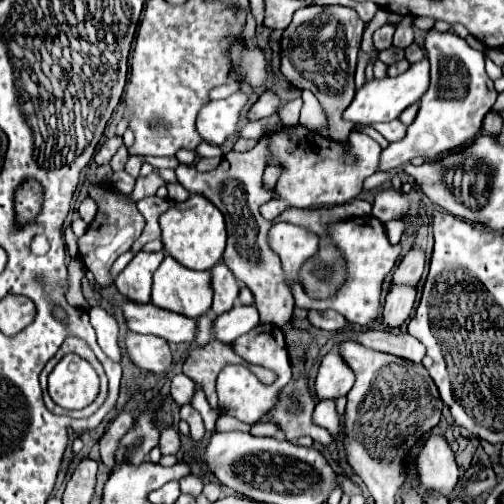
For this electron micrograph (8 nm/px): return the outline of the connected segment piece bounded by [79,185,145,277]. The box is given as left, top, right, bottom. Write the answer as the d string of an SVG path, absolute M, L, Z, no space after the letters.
M107 185L89 187L89 195L99 201L99 211L97 211L97 217L93 219L93 223L89 225L87 233L83 237L79 237L79 255L83 259L83 265L95 277L109 277L109 269L111 269L113 261L121 253L129 251L131 243L141 235L145 219L137 211L137 207L133 203L127 203L125 195L119 193L115 187L107 187Z

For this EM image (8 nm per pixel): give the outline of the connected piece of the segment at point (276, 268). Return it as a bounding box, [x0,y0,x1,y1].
[175,137,295,327]

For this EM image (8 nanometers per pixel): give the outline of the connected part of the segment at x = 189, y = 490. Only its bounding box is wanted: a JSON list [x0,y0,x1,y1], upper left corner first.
[179,475,203,497]

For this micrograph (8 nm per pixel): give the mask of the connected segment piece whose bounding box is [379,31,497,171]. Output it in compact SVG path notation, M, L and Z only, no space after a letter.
M429 31L427 33L425 49L427 49L427 59L431 61L429 89L419 101L419 105L421 105L419 113L417 113L415 121L407 127L407 135L401 141L389 143L389 147L383 149L381 167L379 167L381 171L401 167L401 165L409 163L409 159L413 159L413 157L423 157L427 163L433 163L433 161L439 161L449 151L469 147L481 131L483 117L491 111L491 107L497 99L497 91L493 91L493 83L485 73L485 53L483 51L477 51L477 49L469 47L465 43L465 39L461 39L455 33L439 33L439 31Z

